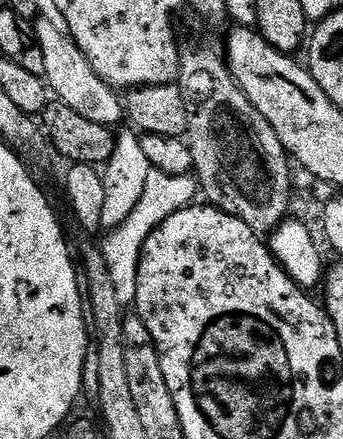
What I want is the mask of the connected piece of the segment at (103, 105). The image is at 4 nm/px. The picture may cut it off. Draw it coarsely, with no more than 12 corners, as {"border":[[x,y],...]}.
{"border":[[41,19],[43,77],[55,99],[106,128],[125,119],[117,89],[68,32]]}

